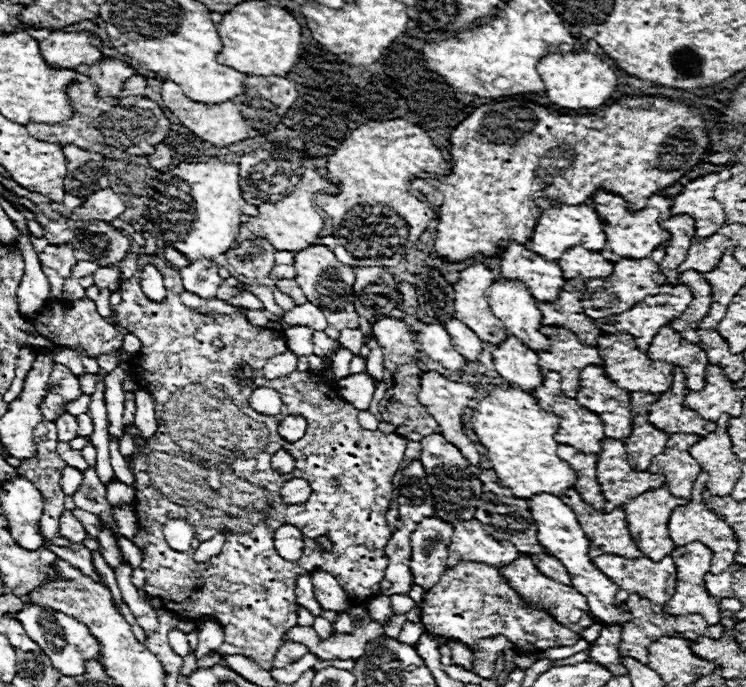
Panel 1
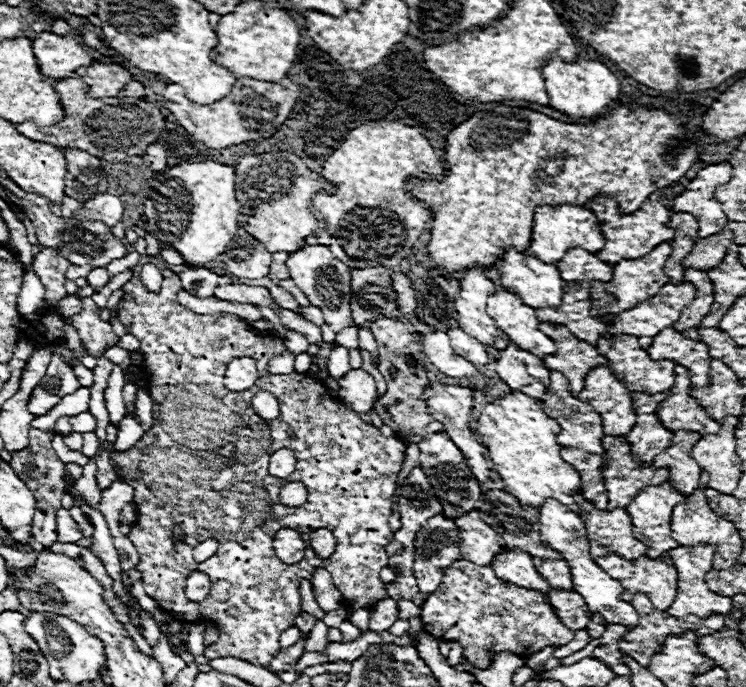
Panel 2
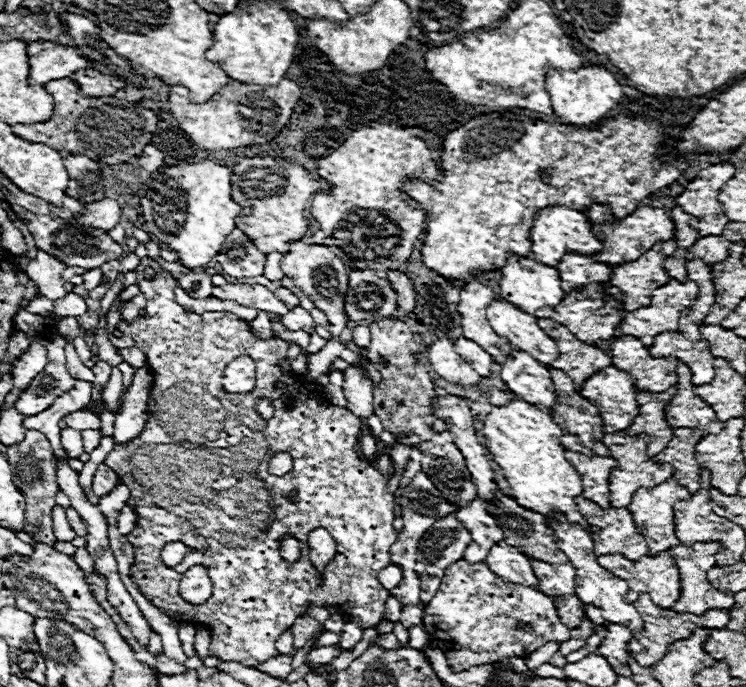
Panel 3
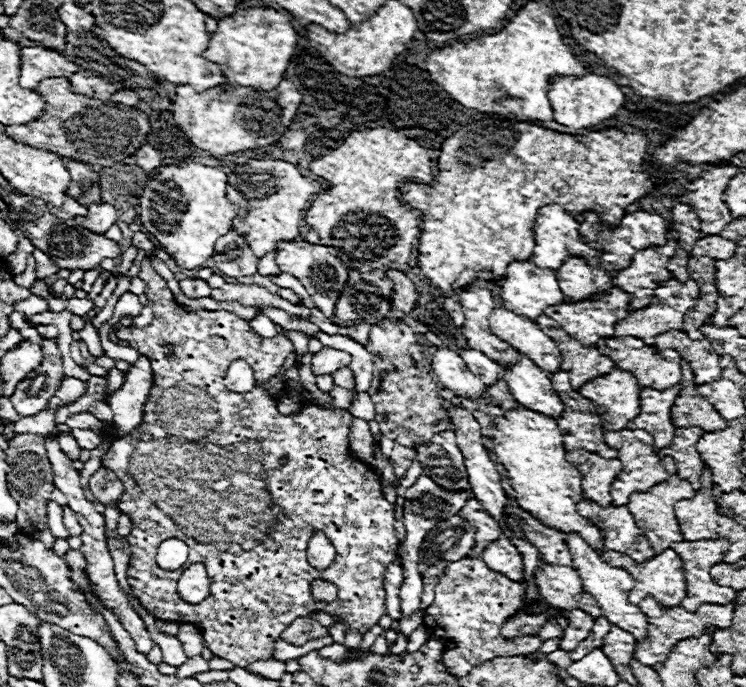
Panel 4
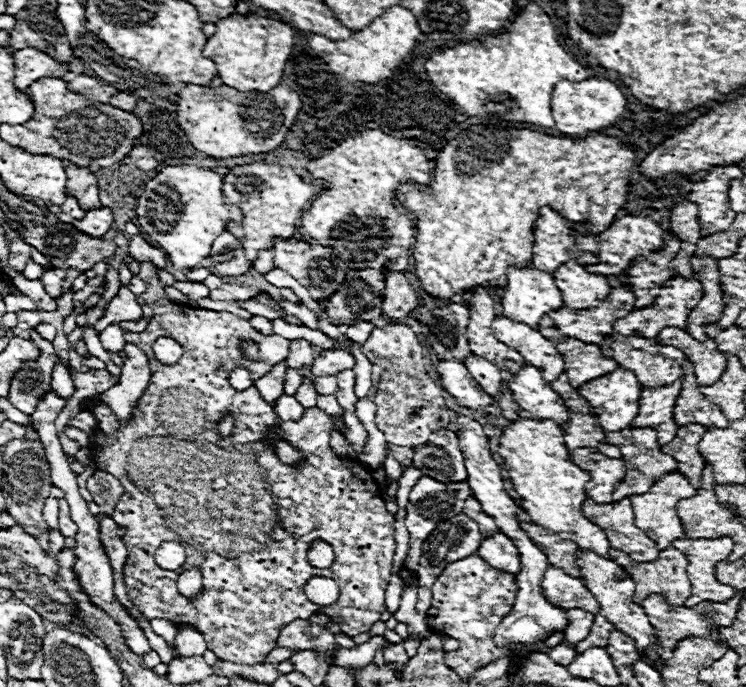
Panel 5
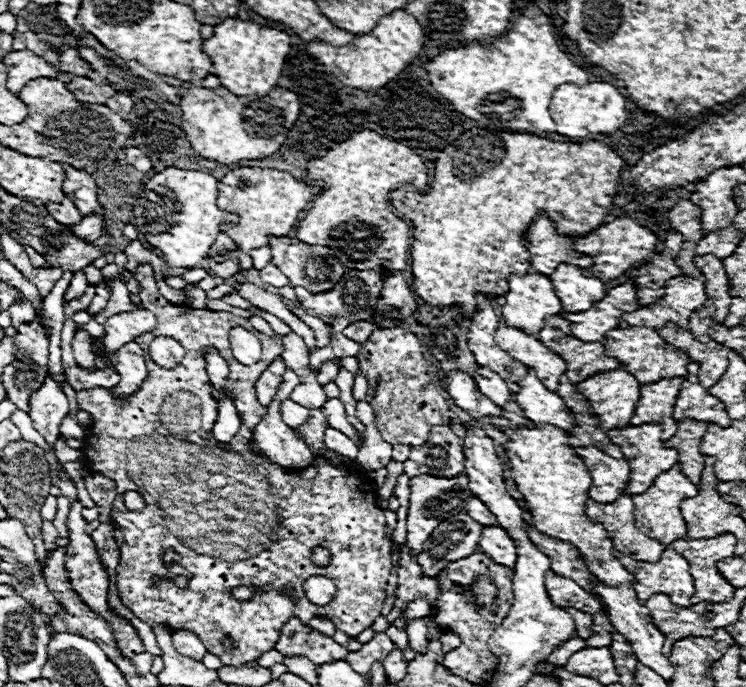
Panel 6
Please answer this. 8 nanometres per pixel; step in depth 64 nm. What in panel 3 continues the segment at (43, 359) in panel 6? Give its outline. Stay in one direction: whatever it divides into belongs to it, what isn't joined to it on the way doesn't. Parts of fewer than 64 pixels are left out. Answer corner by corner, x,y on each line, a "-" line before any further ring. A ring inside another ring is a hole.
44,344
48,350
48,364
40,376
32,380
32,384
22,392
16,408
24,416
34,416
44,412
54,404
54,400
74,388
74,378
66,368
64,344

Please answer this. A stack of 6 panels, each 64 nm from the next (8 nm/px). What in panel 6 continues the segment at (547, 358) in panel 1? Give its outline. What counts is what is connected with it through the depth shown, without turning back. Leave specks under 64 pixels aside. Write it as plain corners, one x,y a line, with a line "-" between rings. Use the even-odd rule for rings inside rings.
562,336
558,340
550,340
548,348
564,358
570,384
578,384
598,372
620,368
616,358
608,358
604,354
604,346
600,342
582,342
574,336

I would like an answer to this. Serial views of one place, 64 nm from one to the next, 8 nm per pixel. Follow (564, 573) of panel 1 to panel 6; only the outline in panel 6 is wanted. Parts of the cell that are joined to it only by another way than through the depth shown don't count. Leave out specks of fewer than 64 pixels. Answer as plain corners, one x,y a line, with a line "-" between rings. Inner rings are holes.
548,570
548,576
544,576
544,584
548,584
548,596
552,596
552,602
560,604
560,608
572,606
592,614
602,610
600,602
570,578
562,578
556,572

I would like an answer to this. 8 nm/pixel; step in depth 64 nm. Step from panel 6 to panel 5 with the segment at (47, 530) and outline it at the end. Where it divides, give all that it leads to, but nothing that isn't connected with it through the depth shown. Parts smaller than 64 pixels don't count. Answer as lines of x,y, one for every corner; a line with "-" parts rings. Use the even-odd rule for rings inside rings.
48,530
48,534
50,534
50,550
48,552
52,556
56,556
58,552
64,550
64,536
60,532
56,532
56,530

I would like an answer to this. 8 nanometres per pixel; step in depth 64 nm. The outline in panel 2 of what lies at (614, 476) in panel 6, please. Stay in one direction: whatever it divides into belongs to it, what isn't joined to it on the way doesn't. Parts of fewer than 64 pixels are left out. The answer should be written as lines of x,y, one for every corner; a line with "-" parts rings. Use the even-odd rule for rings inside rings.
562,448
560,456
564,456
564,460
568,460
568,464
576,468
576,472
580,472
580,494
588,502
596,504
596,508
606,508
608,498
600,472
600,468
604,466
604,458
600,454
588,454
576,448

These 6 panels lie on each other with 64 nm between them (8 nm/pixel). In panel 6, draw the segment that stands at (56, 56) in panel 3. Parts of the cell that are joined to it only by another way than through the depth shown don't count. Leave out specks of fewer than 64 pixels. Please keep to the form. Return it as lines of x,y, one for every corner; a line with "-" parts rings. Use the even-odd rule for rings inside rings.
18,50
18,52
8,52
4,56
4,62
8,66
8,90
20,92
28,80
36,78
58,78
60,72
56,66
48,64
42,56
30,52
30,50

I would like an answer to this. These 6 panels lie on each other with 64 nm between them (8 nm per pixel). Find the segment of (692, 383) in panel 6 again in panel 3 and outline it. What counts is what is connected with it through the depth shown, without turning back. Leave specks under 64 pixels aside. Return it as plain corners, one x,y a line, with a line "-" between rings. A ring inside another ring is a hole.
678,364
678,376
680,376
680,384
676,396
672,398
672,404
668,404
668,408
664,408
664,418
668,420
670,428
696,428
702,430
704,434
716,434
724,428
724,422
720,422
716,418
716,414
712,412
712,408
708,408
708,404
704,404
704,400
700,400
694,394
694,384
692,384
692,372
686,364

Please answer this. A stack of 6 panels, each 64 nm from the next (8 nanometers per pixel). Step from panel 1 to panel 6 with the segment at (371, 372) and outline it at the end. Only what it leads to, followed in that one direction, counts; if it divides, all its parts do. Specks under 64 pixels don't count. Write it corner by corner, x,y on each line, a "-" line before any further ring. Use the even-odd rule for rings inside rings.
356,322
356,324
350,324
342,334
348,336
350,340
356,340
358,344
364,344
364,340
368,340
372,330
376,330
372,322

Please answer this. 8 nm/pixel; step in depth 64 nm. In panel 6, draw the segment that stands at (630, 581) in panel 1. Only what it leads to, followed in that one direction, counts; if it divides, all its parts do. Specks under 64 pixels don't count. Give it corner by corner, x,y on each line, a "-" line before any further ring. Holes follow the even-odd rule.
668,546
658,562
640,562
622,556
620,562
636,576
638,600
646,602
652,594
666,594
672,604
688,606
694,596
694,580
688,572
688,560

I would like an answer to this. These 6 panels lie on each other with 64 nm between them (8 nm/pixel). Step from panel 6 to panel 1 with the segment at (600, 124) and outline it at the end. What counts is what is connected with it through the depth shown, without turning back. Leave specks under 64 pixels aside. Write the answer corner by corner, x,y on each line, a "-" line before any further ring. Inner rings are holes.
574,50
568,54
548,54
544,56
544,60
540,60
538,72
546,84
548,98
560,108
570,108
576,112
602,108
612,98
618,86
614,70
596,54
586,50

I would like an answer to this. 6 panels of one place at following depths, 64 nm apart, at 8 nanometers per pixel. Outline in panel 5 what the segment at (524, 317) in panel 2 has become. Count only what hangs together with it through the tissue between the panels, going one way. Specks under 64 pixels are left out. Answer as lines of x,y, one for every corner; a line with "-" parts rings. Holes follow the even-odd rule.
496,316
496,320
492,322
492,334
520,352
520,356
528,364
544,370
540,374
544,376
544,380
548,380
548,384
564,372
562,356
558,354
554,344
540,334
540,330
528,324
520,324
508,316

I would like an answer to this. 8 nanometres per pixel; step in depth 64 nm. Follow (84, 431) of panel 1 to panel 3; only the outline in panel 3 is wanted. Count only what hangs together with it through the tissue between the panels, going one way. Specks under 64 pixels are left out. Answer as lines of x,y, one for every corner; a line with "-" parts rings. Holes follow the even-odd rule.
80,410
80,412
74,412
74,414
68,414
64,418
64,422
68,424
68,428
74,428
74,430
100,430
100,418
88,410

